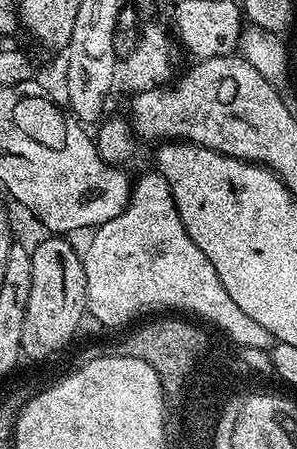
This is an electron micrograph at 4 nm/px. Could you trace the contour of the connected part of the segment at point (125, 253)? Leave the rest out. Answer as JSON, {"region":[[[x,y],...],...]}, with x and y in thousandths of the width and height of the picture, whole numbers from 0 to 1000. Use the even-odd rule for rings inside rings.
{"region":[[[525,383],[451,403],[434,461],[360,499],[310,514],[313,532],[279,557],[293,624],[293,690],[354,726],[407,726],[498,682],[572,682],[582,690],[640,690],[707,728],[734,726],[788,773],[828,771],[906,780],[926,755],[886,722],[845,713],[751,641],[737,606],[670,561],[657,535],[630,526],[596,470],[569,403]]]}

